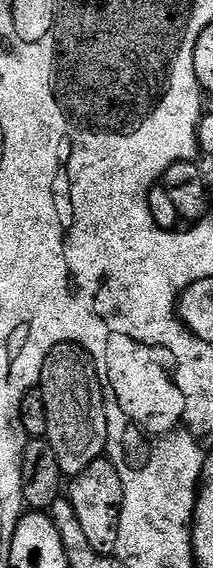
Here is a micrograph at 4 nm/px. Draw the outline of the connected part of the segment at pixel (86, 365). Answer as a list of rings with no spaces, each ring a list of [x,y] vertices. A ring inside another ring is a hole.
[[[59,344],[45,358],[41,366],[41,378],[37,391],[42,394],[47,415],[47,435],[45,439],[53,446],[57,454],[57,466],[61,466],[64,477],[70,478],[81,474],[85,466],[100,459],[107,451],[107,411],[105,410],[105,389],[99,381],[95,364],[85,349],[78,344]]]

